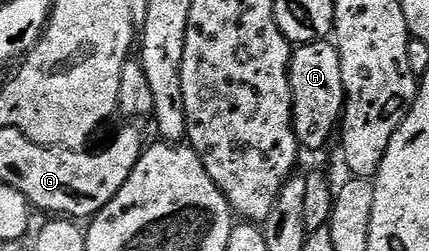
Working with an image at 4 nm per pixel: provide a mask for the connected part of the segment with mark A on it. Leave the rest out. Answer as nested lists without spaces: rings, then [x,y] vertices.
[[[329,39],[297,45],[290,53],[290,89],[294,107],[294,133],[303,149],[318,152],[330,139],[335,139],[336,129],[346,106],[344,74],[340,70],[338,45]]]

